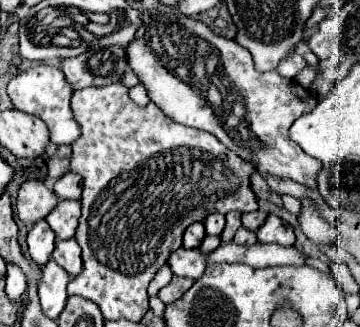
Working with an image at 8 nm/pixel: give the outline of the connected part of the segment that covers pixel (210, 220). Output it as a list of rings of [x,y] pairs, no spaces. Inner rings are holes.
[[[210,213],[206,219],[204,219],[204,227],[206,227],[206,233],[208,235],[220,235],[222,229],[226,225],[226,219],[222,213]]]

